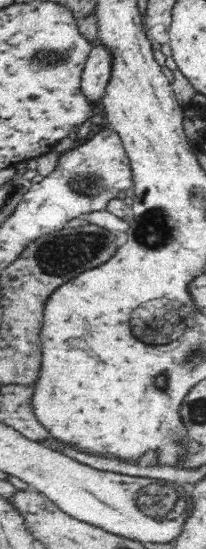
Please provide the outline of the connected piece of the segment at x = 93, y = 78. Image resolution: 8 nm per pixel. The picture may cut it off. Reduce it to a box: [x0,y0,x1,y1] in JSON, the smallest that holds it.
[81,44,113,105]

